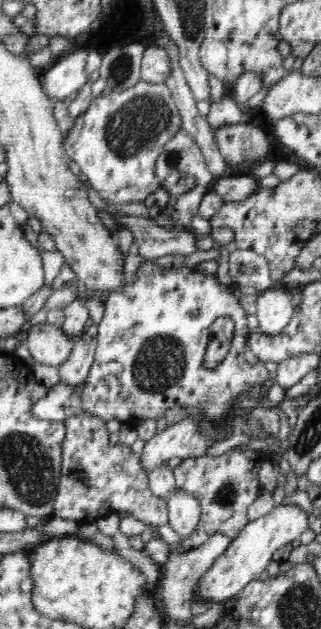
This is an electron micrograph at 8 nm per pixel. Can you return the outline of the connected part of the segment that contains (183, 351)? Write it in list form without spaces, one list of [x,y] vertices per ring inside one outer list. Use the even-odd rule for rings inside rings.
[[[143,259],[141,265],[138,267],[135,275],[130,282],[125,283],[125,285],[119,290],[111,292],[105,303],[105,311],[103,317],[97,326],[97,347],[95,350],[94,362],[90,366],[90,372],[86,376],[86,382],[82,386],[70,386],[64,381],[60,381],[55,386],[48,388],[46,394],[40,397],[32,406],[32,415],[40,421],[50,421],[50,422],[65,422],[66,418],[72,418],[72,416],[80,416],[82,411],[89,412],[89,414],[94,414],[99,418],[102,418],[105,422],[118,419],[121,425],[133,425],[139,421],[145,421],[147,419],[159,419],[165,416],[165,412],[174,407],[175,404],[180,405],[188,411],[190,414],[188,418],[193,418],[197,424],[199,424],[199,429],[203,430],[203,436],[211,436],[213,440],[220,442],[230,436],[232,436],[233,431],[228,431],[226,429],[226,420],[230,420],[230,412],[234,408],[235,400],[244,392],[247,391],[252,385],[264,385],[264,380],[268,378],[268,373],[264,370],[262,366],[252,366],[248,361],[246,361],[246,356],[244,355],[244,345],[245,336],[249,333],[248,325],[246,322],[246,313],[242,309],[238,299],[234,297],[233,287],[227,286],[220,283],[220,279],[214,275],[208,275],[200,273],[195,267],[178,267],[173,266],[171,268],[160,267],[160,264],[156,263],[155,259]],[[227,316],[232,318],[234,321],[234,336],[231,342],[231,349],[226,353],[226,356],[213,368],[208,369],[204,365],[204,356],[206,354],[206,348],[208,348],[208,340],[210,340],[210,326],[218,318]]]

